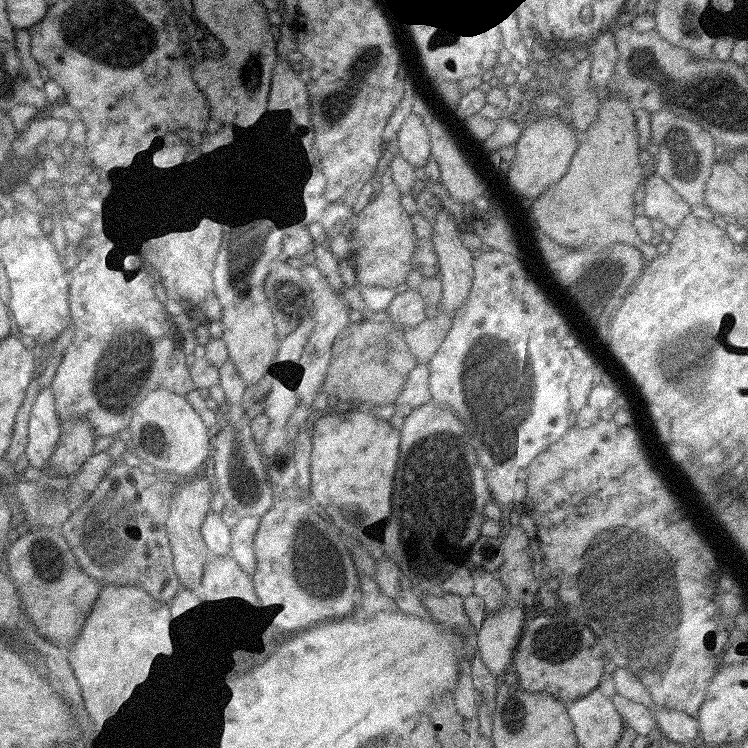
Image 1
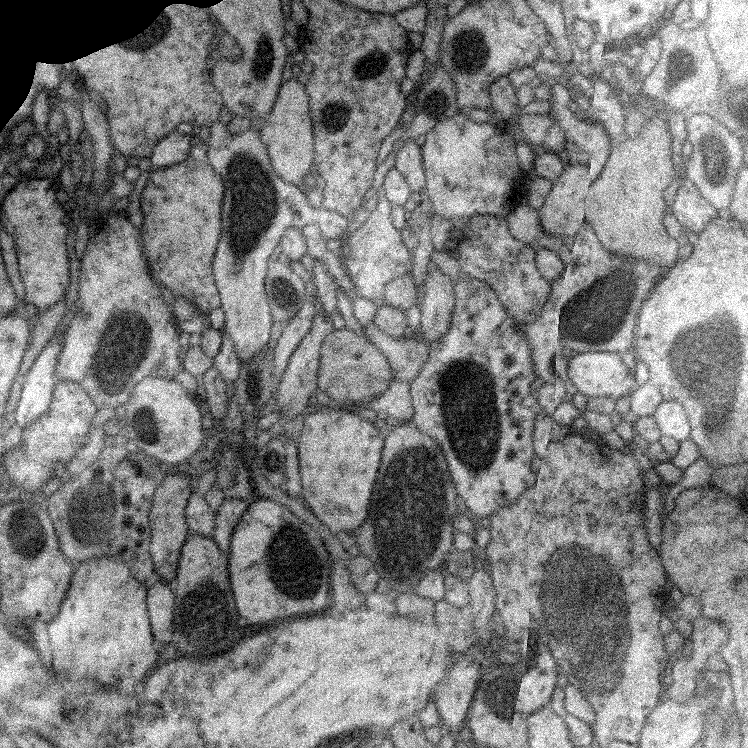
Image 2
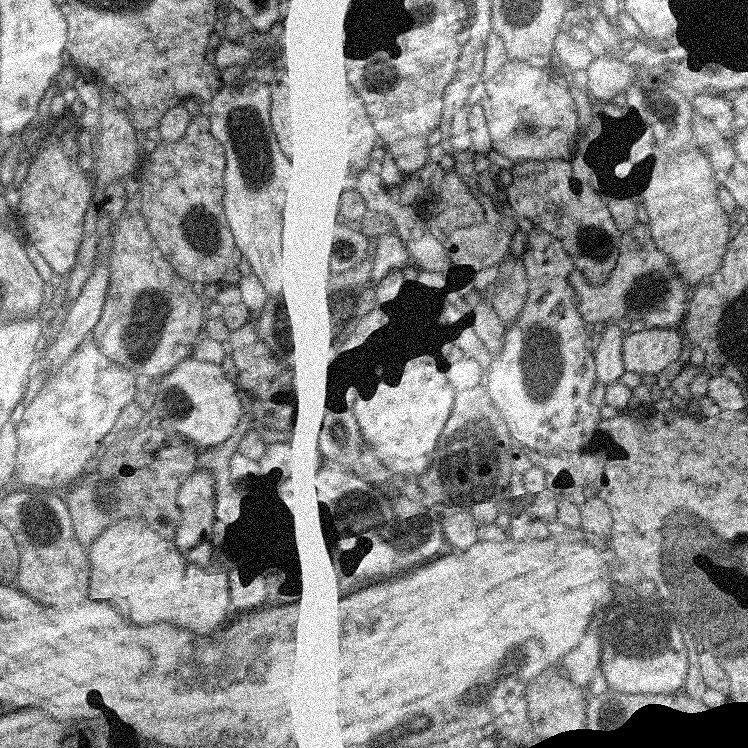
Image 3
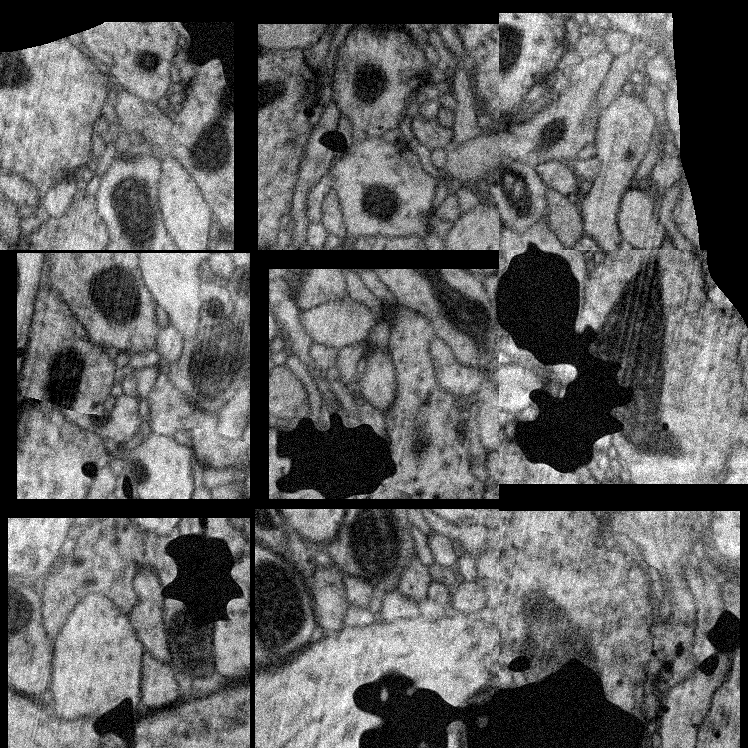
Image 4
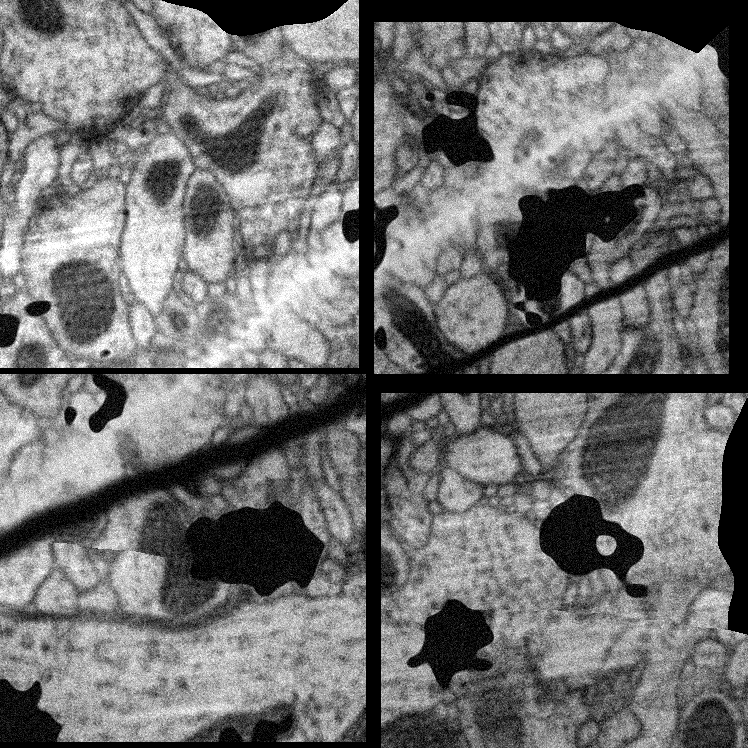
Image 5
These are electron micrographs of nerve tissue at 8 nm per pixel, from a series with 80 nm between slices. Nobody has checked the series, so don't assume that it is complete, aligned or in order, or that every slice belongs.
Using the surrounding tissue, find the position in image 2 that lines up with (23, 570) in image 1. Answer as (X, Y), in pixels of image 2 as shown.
(4, 537)

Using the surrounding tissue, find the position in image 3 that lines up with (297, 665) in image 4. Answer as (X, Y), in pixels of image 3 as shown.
(426, 579)

